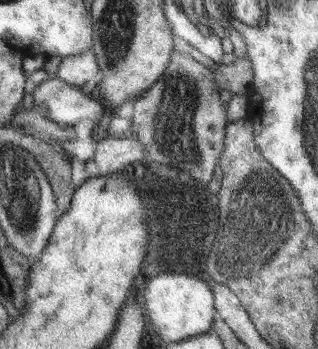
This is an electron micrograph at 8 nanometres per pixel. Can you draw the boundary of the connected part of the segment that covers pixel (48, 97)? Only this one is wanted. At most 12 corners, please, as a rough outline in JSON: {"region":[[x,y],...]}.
{"region":[[57,76],[32,89],[36,111],[62,127],[90,118],[103,102]]}

